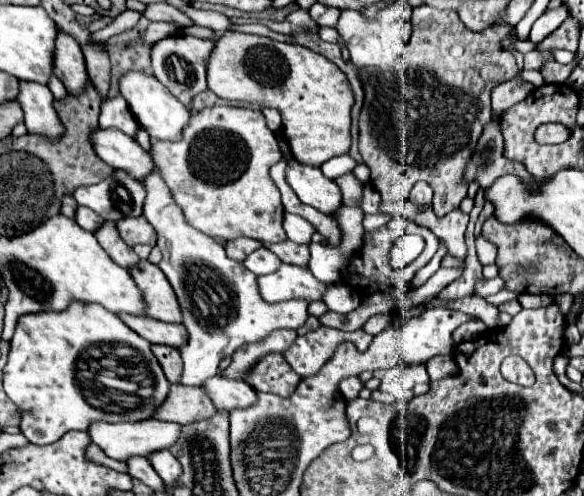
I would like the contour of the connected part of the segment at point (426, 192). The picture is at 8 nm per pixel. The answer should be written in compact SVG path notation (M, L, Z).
M417 182L413 186L413 192L411 192L411 202L413 204L431 204L433 199L433 190L427 182Z

